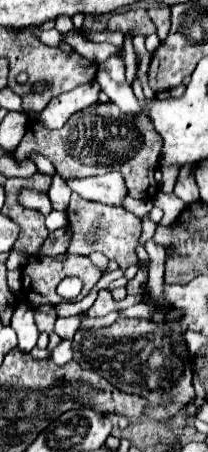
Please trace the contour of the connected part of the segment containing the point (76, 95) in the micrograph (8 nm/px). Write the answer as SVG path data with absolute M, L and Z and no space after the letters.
M91 81L89 85L81 85L69 93L61 93L41 111L37 121L41 121L49 129L61 129L61 125L65 125L65 121L73 113L97 103L99 91L101 89L99 89L97 81Z

